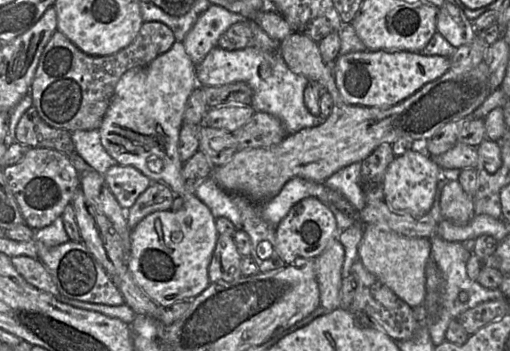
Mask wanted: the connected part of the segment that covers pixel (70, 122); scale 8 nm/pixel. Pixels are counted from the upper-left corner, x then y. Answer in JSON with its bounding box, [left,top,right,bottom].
[30,21,175,132]

